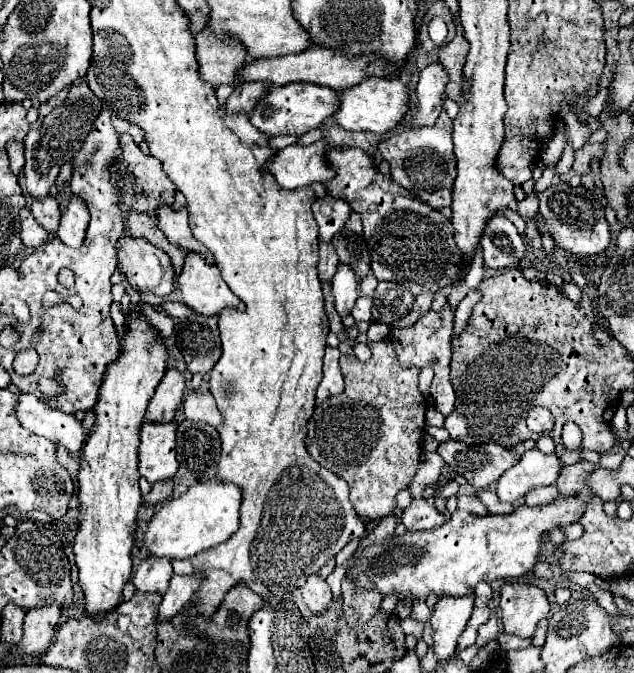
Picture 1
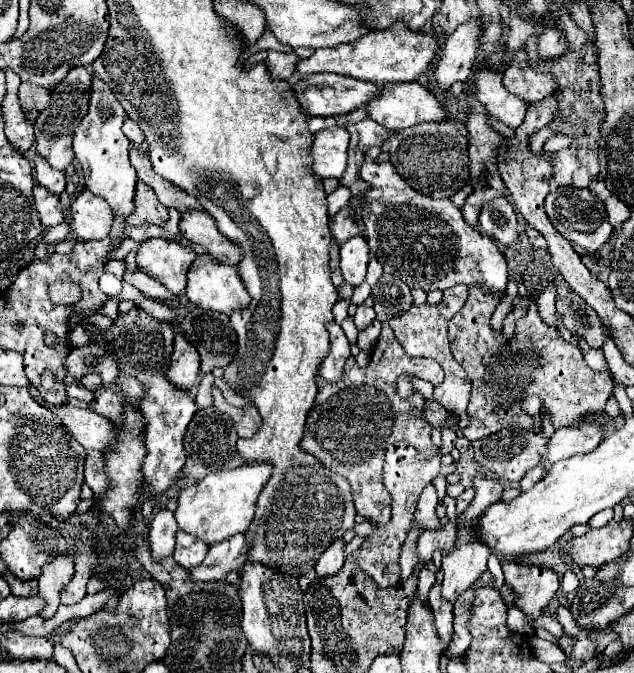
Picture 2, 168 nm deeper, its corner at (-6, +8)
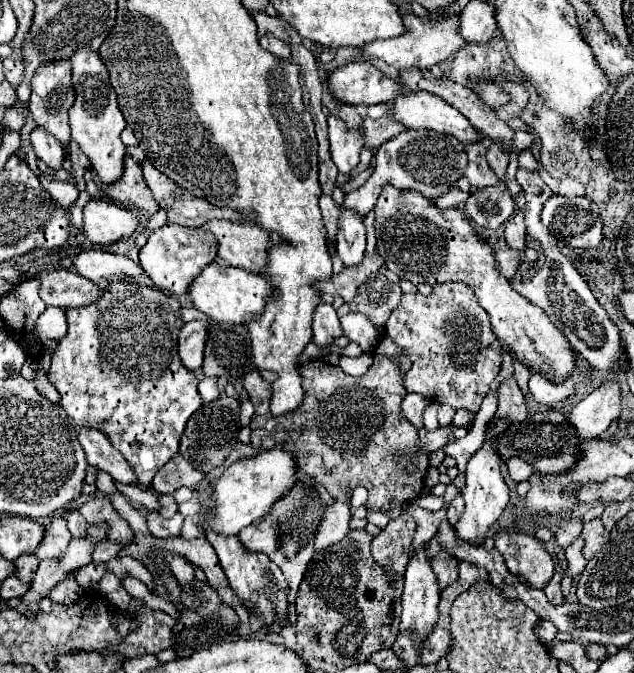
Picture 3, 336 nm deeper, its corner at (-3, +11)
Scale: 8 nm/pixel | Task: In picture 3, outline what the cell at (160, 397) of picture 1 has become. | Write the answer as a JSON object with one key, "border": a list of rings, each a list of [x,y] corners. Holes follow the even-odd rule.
{"border":[[[203,321],[185,323],[179,331],[179,357],[189,371],[199,369],[203,363],[205,331],[207,331],[207,325]]]}

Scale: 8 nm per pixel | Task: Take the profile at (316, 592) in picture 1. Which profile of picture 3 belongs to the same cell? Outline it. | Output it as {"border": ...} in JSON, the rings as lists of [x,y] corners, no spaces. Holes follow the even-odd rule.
{"border":[[[335,499],[333,505],[325,511],[325,517],[319,525],[319,531],[315,537],[315,551],[321,553],[327,547],[339,543],[349,533],[349,519],[351,519],[349,503]]]}

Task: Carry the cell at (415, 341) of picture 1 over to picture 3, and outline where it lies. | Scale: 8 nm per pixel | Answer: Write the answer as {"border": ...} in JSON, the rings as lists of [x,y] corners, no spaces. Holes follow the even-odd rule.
{"border":[[[465,283],[435,285],[429,297],[405,293],[401,305],[387,319],[385,333],[405,349],[413,363],[405,373],[405,391],[419,393],[455,411],[465,409],[473,417],[477,415],[481,401],[499,373],[501,355],[499,341],[489,325],[489,315]]]}

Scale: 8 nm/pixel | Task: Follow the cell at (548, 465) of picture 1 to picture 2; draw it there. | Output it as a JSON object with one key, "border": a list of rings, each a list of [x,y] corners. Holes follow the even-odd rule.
{"border":[[[584,420],[578,428],[560,428],[554,432],[552,440],[548,442],[548,454],[546,464],[554,464],[558,460],[570,458],[574,454],[586,454],[598,448],[598,444],[604,440],[604,430],[600,422]]]}

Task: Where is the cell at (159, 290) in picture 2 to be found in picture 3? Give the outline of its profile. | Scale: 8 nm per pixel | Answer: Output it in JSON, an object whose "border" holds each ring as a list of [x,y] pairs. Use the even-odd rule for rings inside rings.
{"border":[[[91,249],[91,251],[81,251],[75,257],[75,267],[79,275],[91,279],[91,281],[101,281],[101,279],[127,279],[135,281],[141,275],[141,267],[133,263],[127,255],[117,255],[101,249]]]}

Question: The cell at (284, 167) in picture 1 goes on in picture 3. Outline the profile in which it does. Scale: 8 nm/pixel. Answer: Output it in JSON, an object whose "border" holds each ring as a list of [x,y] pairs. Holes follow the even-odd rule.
{"border":[[[329,117],[329,143],[331,143],[331,159],[335,167],[343,173],[349,175],[351,169],[359,163],[359,151],[363,149],[363,133],[349,129],[343,119],[339,117]]]}

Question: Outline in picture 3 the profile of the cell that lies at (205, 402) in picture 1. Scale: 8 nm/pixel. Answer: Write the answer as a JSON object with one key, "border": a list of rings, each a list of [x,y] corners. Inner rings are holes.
{"border":[[[387,335],[379,339],[373,353],[375,361],[363,377],[345,375],[341,367],[333,367],[321,359],[301,363],[299,371],[303,377],[305,401],[295,413],[285,417],[271,417],[271,391],[269,385],[265,389],[265,379],[261,379],[259,371],[245,377],[245,391],[255,407],[251,419],[253,447],[273,449],[281,445],[307,475],[329,491],[331,497],[351,501],[355,487],[363,485],[369,491],[365,503],[367,511],[389,513],[395,503],[405,505],[421,494],[429,459],[410,459],[418,467],[413,465],[409,473],[397,463],[397,449],[411,447],[419,439],[417,427],[411,425],[399,409],[405,396],[402,379],[409,371],[411,361]]]}

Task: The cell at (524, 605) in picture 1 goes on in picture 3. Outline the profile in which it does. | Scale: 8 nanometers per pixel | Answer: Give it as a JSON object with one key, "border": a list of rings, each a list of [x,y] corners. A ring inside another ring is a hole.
{"border":[[[513,529],[501,531],[495,537],[495,549],[505,559],[507,571],[511,571],[517,577],[523,575],[529,587],[543,589],[555,573],[553,557],[533,535],[525,535]]]}

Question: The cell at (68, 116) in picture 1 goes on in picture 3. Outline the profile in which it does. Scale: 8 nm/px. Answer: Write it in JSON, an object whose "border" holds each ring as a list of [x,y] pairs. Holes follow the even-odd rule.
{"border":[[[57,61],[53,65],[41,65],[41,69],[37,69],[37,73],[31,79],[31,99],[29,99],[29,113],[33,115],[37,127],[45,129],[47,133],[51,133],[53,137],[57,137],[57,141],[61,141],[65,147],[69,145],[71,137],[69,137],[69,107],[73,105],[75,99],[75,89],[73,89],[73,81],[71,81],[71,63],[69,61]]]}

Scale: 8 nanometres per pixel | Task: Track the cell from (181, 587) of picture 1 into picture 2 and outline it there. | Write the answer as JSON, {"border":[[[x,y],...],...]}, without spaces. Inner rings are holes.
{"border":[[[236,534],[210,546],[204,562],[190,570],[192,580],[224,580],[228,572],[238,570],[248,562],[248,540],[244,534]]]}

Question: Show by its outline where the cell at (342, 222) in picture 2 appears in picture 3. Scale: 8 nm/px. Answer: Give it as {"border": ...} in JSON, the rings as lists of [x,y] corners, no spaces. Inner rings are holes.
{"border":[[[405,129],[375,151],[375,173],[363,187],[345,195],[341,209],[353,211],[361,219],[365,219],[373,211],[381,189],[387,183],[393,183],[397,189],[419,191],[427,199],[437,199],[451,187],[455,187],[455,183],[465,175],[465,169],[467,153],[461,141],[447,133],[437,133],[429,129]]]}

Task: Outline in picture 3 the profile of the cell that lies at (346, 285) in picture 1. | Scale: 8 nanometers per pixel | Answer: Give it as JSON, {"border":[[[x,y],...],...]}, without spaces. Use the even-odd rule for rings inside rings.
{"border":[[[339,213],[337,255],[343,267],[357,267],[365,257],[365,225],[353,213]]]}

